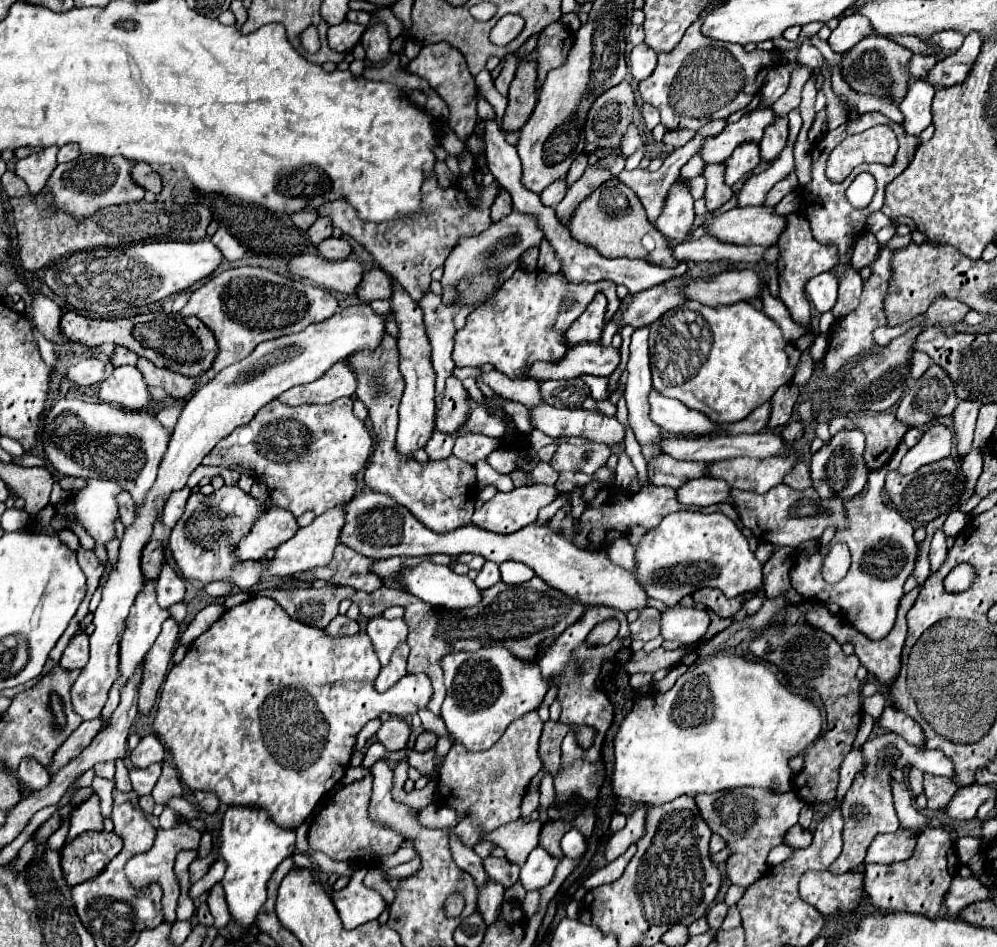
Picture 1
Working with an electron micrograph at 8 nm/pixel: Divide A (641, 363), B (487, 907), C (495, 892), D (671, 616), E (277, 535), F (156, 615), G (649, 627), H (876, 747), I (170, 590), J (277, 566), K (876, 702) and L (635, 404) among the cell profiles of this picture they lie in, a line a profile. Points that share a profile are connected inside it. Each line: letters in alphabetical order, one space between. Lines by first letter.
A L
B C
D
E
F
G
H
I
J
K

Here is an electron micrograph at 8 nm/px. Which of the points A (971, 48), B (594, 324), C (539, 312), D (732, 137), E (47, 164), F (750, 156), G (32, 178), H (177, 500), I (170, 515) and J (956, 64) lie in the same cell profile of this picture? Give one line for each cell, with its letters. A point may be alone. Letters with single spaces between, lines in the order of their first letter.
A J
B
C
D
E G
F
H I

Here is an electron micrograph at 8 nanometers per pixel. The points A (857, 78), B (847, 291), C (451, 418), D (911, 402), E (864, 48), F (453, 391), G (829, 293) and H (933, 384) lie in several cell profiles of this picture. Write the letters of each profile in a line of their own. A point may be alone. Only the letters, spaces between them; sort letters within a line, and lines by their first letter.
A E
B
C F
D H
G

